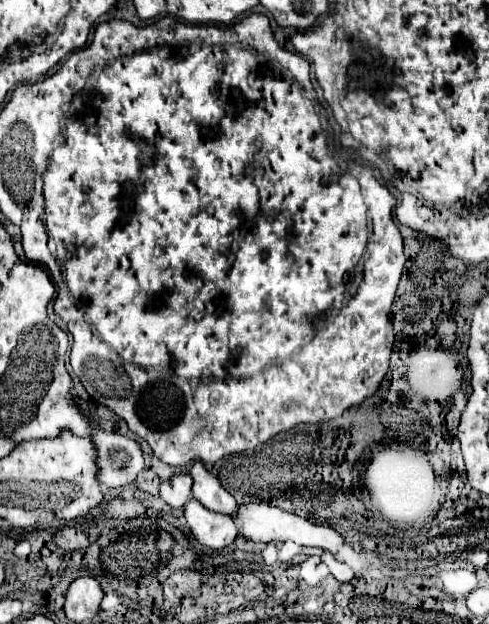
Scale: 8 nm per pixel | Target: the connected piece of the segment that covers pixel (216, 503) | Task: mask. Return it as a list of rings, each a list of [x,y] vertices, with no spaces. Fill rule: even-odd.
[[[194,462],[190,468],[190,476],[194,478],[194,498],[212,512],[220,512],[226,516],[236,514],[238,502],[232,494],[228,494],[215,476],[212,476],[200,462]]]

